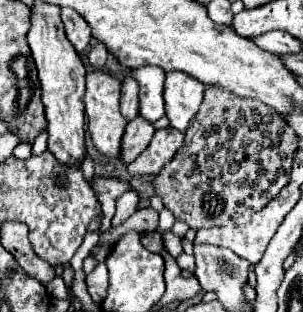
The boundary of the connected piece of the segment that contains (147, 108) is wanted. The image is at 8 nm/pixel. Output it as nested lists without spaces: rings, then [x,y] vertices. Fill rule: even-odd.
[[[141,66],[135,68],[131,76],[139,82],[139,116],[147,122],[159,120],[165,114],[161,98],[161,82],[165,80],[165,72],[159,66]]]

